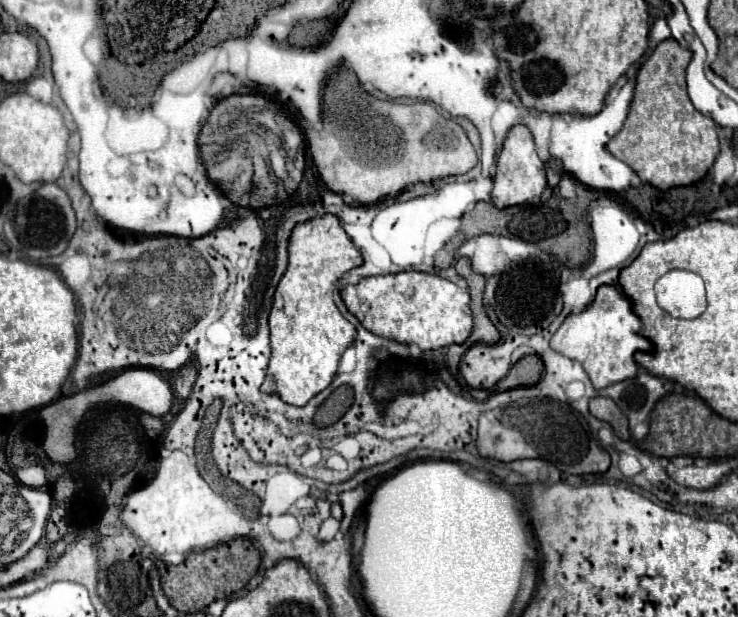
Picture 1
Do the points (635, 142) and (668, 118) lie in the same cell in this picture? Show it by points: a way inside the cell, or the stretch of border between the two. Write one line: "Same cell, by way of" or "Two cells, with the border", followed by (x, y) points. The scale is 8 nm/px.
Same cell, by way of (635, 135)

